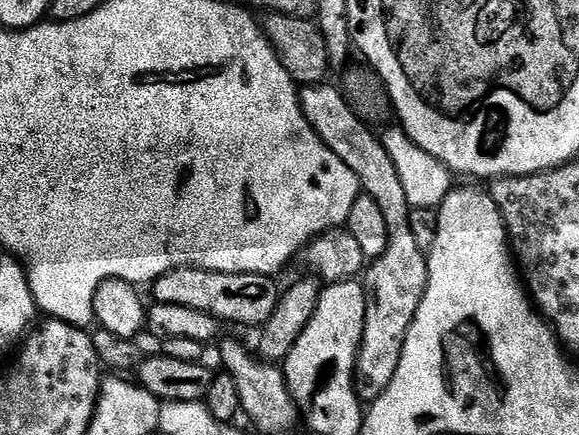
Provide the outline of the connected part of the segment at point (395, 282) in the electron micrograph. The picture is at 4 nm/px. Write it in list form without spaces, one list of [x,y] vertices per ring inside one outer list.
[[[320,83],[317,85],[304,85],[299,89],[299,102],[301,111],[313,127],[313,131],[357,175],[359,188],[377,207],[381,207],[381,212],[385,214],[385,224],[389,227],[389,243],[385,247],[385,255],[374,258],[365,269],[365,288],[367,290],[367,310],[365,311],[365,331],[363,332],[363,342],[357,355],[355,364],[355,392],[359,394],[359,400],[363,403],[370,403],[378,399],[389,387],[389,379],[393,379],[393,371],[397,371],[397,363],[401,363],[401,351],[405,347],[405,339],[413,319],[417,315],[417,307],[421,307],[421,299],[427,290],[427,254],[417,247],[417,242],[413,239],[413,231],[409,228],[409,215],[412,207],[408,196],[405,195],[404,184],[397,173],[397,168],[389,157],[389,152],[380,141],[380,134],[374,133],[372,126],[358,117],[340,86]]]

